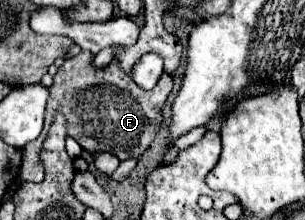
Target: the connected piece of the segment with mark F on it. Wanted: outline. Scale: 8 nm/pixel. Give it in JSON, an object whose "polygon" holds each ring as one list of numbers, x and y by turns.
{"polygon":[[82,51,80,55,68,59,54,75,42,135,24,147,24,163,18,175,20,181,38,183,44,179,40,149,56,113,64,113,68,121,68,135,74,137,86,151,104,149,116,153,120,159,136,159,156,137,162,123,162,107,174,87,172,77,164,73,158,85,152,91,146,91,124,75,118,63,110,63,104,69,94,69,92,57,94,55,90,55,90,51]]}

